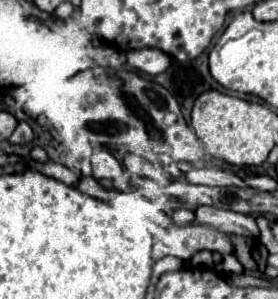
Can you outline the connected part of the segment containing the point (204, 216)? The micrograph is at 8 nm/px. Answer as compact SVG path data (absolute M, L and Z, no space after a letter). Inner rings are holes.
M198 206L194 210L196 222L214 226L226 234L248 234L258 238L258 226L254 222L254 216L250 214L240 214L240 212L230 212L230 210L220 210L214 206Z

